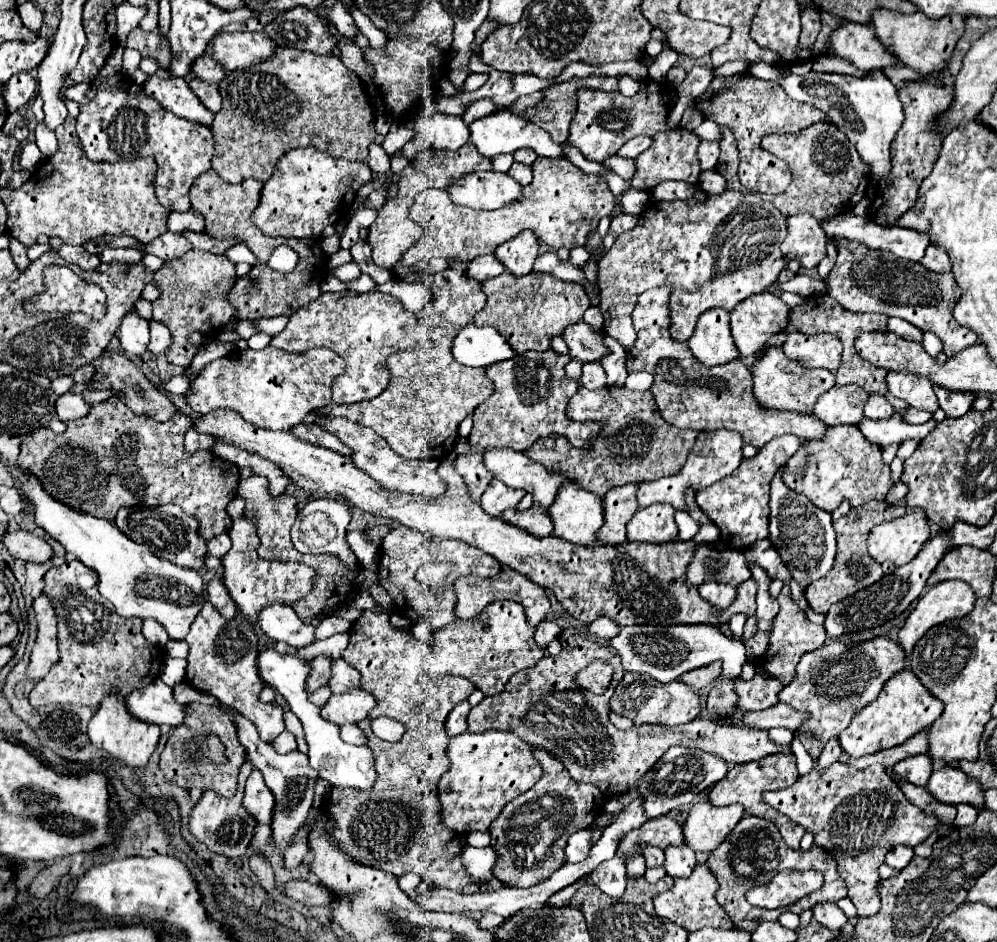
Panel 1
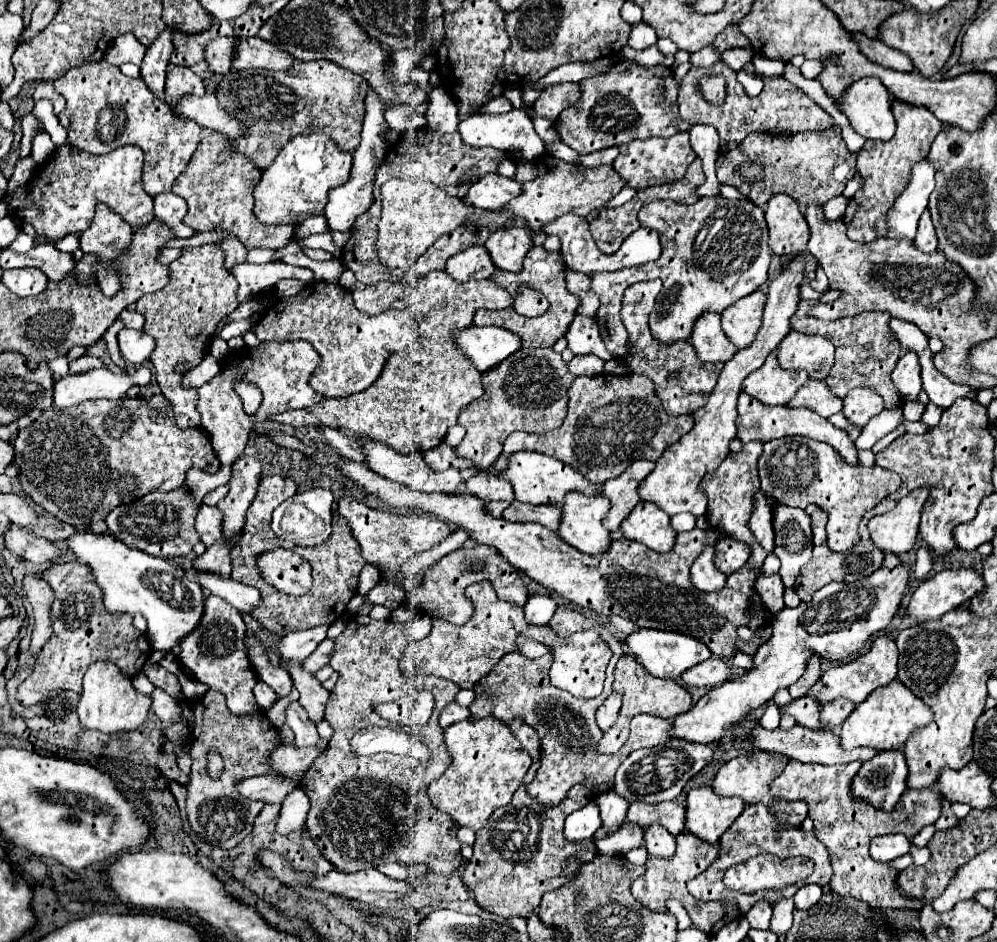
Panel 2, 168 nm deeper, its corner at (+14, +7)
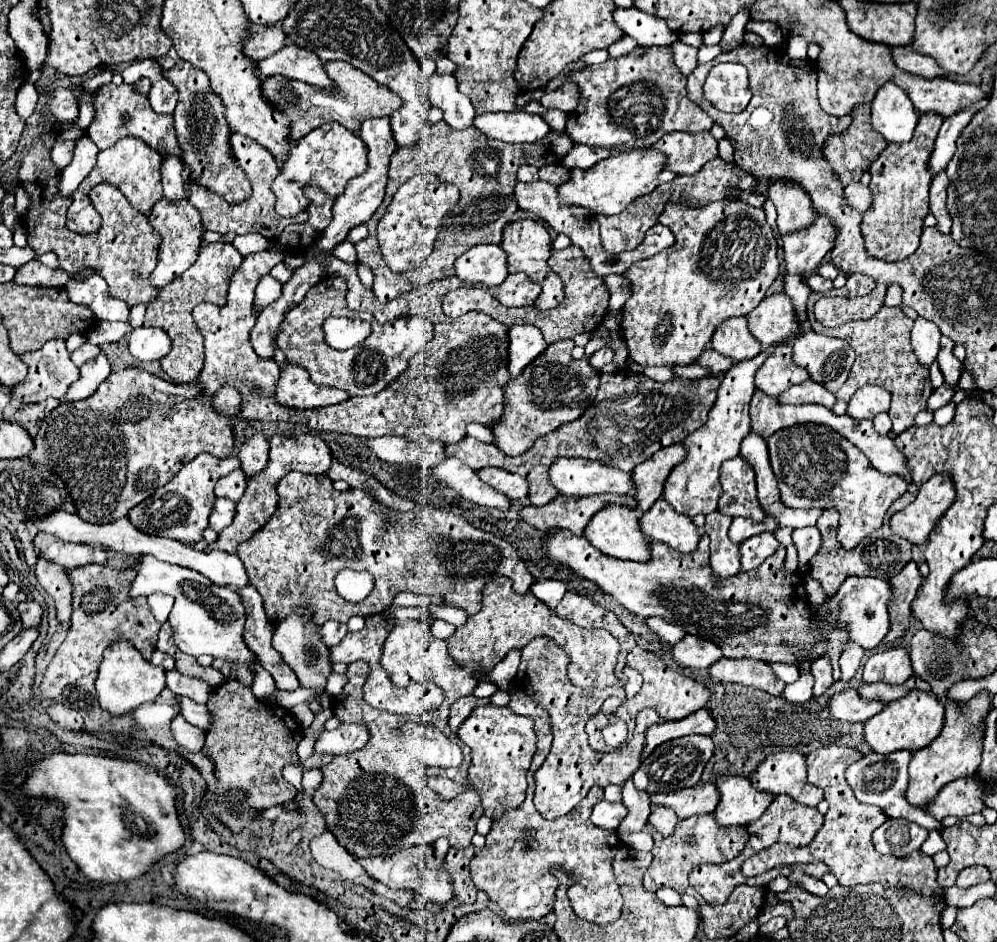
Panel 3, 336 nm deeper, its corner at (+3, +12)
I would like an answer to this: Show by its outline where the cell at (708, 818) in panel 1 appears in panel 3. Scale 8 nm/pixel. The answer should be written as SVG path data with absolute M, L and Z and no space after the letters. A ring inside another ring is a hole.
M719 776L717 792L721 796L713 816L721 826L749 824L763 816L773 796L755 790L745 776Z

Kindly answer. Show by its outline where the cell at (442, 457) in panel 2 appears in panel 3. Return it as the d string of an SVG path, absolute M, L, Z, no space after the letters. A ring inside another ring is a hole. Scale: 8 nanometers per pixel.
M623 368L613 374L601 374L597 398L581 418L563 424L561 428L557 428L557 432L549 432L537 438L533 448L529 448L529 452L523 452L521 456L505 456L493 444L483 444L469 436L455 444L449 444L445 454L463 460L473 470L495 466L519 474L529 484L531 504L545 504L547 500L551 502L560 494L550 485L548 472L545 472L555 456L589 458L605 462L609 468L631 472L637 464L651 458L657 450L683 442L685 436L693 434L697 428L701 428L701 424L705 424L707 410L715 402L719 384L721 378L673 378L669 382L655 382L645 374L635 374Z

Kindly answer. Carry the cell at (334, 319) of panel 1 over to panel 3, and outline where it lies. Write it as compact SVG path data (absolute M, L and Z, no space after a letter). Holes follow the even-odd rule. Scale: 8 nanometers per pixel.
M323 276L297 304L297 308L291 308L281 328L277 330L277 344L285 352L287 362L301 364L309 370L311 380L315 384L333 386L339 390L349 392L349 396L367 396L381 392L387 384L391 384L401 372L405 372L409 360L419 354L427 342L433 338L433 324L431 320L423 316L401 316L385 324L373 324L371 320L371 336L357 348L351 350L335 350L325 342L323 334L323 322L331 316L353 316L357 318L357 312L347 308L347 284L343 278Z

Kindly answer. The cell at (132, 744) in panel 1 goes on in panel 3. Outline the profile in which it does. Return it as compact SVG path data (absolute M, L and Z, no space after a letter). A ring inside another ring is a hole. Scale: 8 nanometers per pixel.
M115 642L103 654L95 688L97 688L101 710L109 712L111 716L123 716L133 712L145 702L153 702L161 694L161 690L165 688L165 672L159 666L153 666L151 662L147 662L133 648L131 642Z

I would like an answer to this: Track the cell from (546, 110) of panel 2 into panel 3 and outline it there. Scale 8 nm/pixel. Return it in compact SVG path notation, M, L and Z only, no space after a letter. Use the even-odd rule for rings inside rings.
M567 82L559 90L549 92L549 94L543 94L539 102L545 108L557 108L557 110L563 110L563 112L569 114L569 112L573 112L577 108L579 96L581 96L581 92L577 90L577 86L573 82Z

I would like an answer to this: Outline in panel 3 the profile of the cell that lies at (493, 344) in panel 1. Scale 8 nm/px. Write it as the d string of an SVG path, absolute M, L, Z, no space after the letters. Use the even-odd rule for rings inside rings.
M531 324L509 326L507 336L509 336L507 370L515 378L535 356L539 356L547 348L547 344L541 336L541 330Z

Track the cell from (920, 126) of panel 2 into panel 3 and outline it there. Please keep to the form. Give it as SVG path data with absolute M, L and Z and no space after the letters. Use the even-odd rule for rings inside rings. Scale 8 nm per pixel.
M919 114L913 140L905 144L887 144L887 148L871 164L869 190L873 194L873 202L871 208L863 212L863 222L861 222L865 246L871 256L887 262L897 262L917 250L921 220L929 214L931 178L927 172L927 160L933 150L933 142L941 124L943 118L937 114Z

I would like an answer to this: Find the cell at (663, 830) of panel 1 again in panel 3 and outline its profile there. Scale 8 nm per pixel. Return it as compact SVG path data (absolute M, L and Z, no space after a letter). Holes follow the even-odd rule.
M703 782L673 794L651 794L649 798L651 798L651 804L667 806L673 812L677 812L679 820L685 820L689 816L711 814L719 802L719 794L713 782Z

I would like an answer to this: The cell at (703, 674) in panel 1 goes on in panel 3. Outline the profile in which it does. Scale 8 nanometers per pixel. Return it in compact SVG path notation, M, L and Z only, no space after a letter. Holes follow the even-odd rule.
M721 658L717 664L709 668L709 676L713 680L737 682L753 688L761 688L773 696L781 696L785 684L773 674L773 670L761 660L733 660Z

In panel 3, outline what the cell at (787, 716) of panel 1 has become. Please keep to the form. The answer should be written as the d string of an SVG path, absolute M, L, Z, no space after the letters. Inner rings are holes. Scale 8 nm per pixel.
M845 690L829 696L827 708L835 720L841 722L865 722L877 712L881 712L885 704L877 700L863 700L855 690Z

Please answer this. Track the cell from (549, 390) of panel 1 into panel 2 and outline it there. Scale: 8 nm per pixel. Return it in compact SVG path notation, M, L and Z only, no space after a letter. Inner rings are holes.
M552 347L520 349L514 357L502 361L494 373L482 375L484 395L470 403L458 417L458 423L466 429L466 437L456 447L458 455L472 459L480 471L484 471L498 459L510 433L524 431L542 435L556 429L564 421L568 389L574 379L576 377L568 371L568 363Z

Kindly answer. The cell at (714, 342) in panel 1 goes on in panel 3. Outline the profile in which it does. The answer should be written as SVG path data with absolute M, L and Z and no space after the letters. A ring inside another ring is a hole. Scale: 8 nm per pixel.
M741 316L725 320L725 324L721 324L721 328L717 328L717 332L713 334L711 346L719 354L729 356L735 362L749 360L763 350L763 346L747 330L747 320Z

